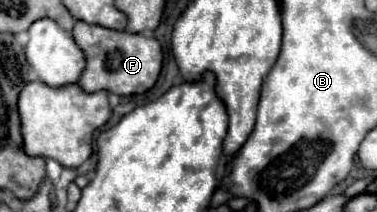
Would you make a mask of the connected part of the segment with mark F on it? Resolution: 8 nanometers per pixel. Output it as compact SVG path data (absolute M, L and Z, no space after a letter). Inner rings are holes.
M76 22L72 36L86 56L86 68L78 80L78 86L82 90L86 92L108 90L118 96L128 96L128 94L142 94L154 86L162 68L162 46L154 36L118 32L86 22ZM110 38L112 42L104 44L104 40Z

